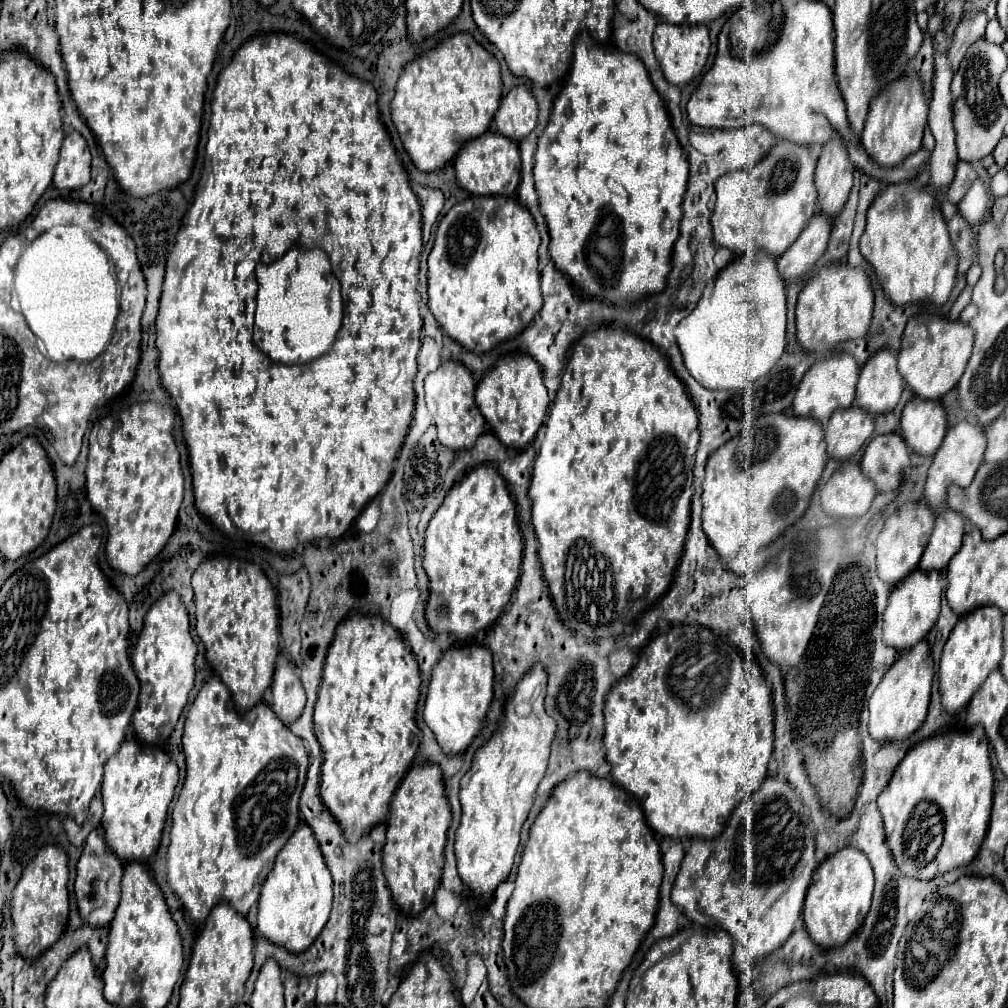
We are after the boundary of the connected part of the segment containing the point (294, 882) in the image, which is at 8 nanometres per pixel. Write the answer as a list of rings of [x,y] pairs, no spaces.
[[[300,825],[296,833],[288,839],[284,849],[278,853],[272,873],[262,885],[258,913],[256,913],[256,933],[290,953],[302,953],[324,929],[332,907],[332,877],[320,853],[320,847],[308,825]]]

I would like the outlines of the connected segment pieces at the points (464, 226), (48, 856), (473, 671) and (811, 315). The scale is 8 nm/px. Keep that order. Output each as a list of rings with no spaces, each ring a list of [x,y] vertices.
[[[470,197],[454,205],[438,225],[428,257],[428,307],[444,335],[474,355],[518,337],[542,307],[538,245],[536,223],[516,199]]]
[[[48,845],[28,863],[12,897],[12,923],[16,951],[26,961],[36,961],[46,947],[52,947],[68,925],[68,855],[62,847]]]
[[[456,645],[442,655],[442,659],[432,669],[424,721],[436,735],[436,741],[446,755],[450,757],[458,755],[470,747],[474,737],[484,727],[492,697],[494,697],[492,653],[484,645]]]
[[[834,263],[822,267],[798,295],[796,307],[796,327],[798,341],[806,351],[830,351],[838,343],[860,339],[866,335],[872,323],[874,293],[866,273],[860,267],[850,267],[844,263]]]

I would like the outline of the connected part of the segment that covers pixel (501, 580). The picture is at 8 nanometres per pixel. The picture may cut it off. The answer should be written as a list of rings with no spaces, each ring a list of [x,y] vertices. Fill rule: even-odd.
[[[492,465],[474,467],[466,477],[450,489],[440,509],[428,523],[424,541],[424,569],[430,579],[430,595],[426,603],[426,623],[434,635],[454,635],[458,641],[468,641],[478,631],[496,623],[508,605],[522,565],[522,537],[516,519],[516,503],[510,497],[504,479]]]

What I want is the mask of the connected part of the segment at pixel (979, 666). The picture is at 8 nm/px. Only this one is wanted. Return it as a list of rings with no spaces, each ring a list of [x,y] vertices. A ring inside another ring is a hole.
[[[984,605],[964,615],[952,629],[940,659],[938,689],[946,713],[954,715],[968,705],[972,695],[980,689],[980,683],[998,667],[1002,659],[1002,611],[992,605]]]

